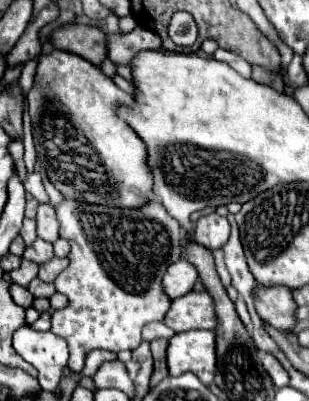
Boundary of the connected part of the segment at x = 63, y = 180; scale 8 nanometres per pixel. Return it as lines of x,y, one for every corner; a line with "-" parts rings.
58,49
40,55
34,87
28,93
32,133
42,167
62,195
112,207
136,207
148,199
152,191
152,173
148,173
148,165
144,165
144,143
140,143
136,133
132,133
132,129
128,129
128,125
116,117
116,105
120,101
132,99
126,91
118,89
114,81
106,77
96,65
88,63
80,55

